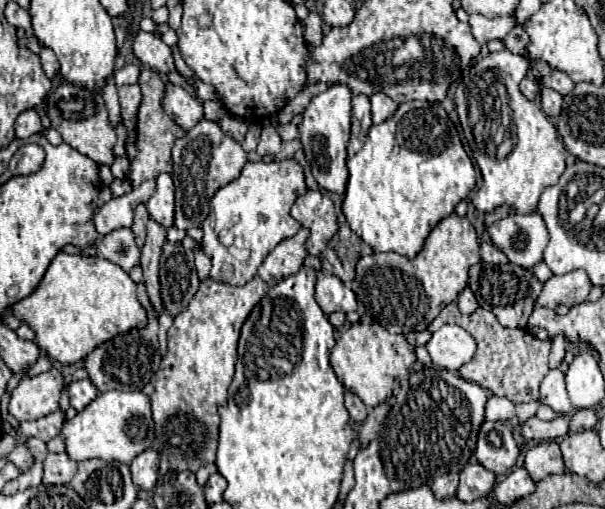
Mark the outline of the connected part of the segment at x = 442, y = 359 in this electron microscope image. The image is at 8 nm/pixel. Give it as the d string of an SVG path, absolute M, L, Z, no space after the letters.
M445 324L433 332L425 344L435 366L445 370L459 370L475 354L475 340L457 324Z

